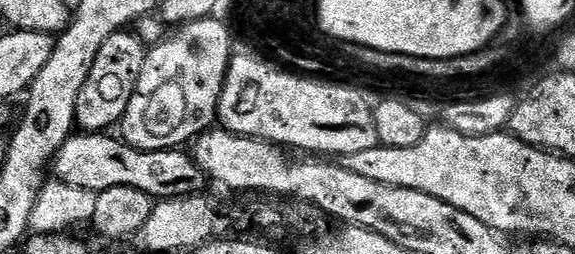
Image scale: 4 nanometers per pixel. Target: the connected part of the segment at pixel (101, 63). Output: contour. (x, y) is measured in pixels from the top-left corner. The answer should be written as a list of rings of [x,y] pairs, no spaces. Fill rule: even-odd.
[[[127,32],[109,36],[109,40],[101,44],[101,52],[97,52],[93,66],[89,68],[85,86],[77,96],[75,125],[80,131],[107,132],[110,131],[110,126],[118,127],[122,123],[125,108],[129,108],[129,100],[133,100],[133,92],[141,76],[144,57],[144,43]]]

